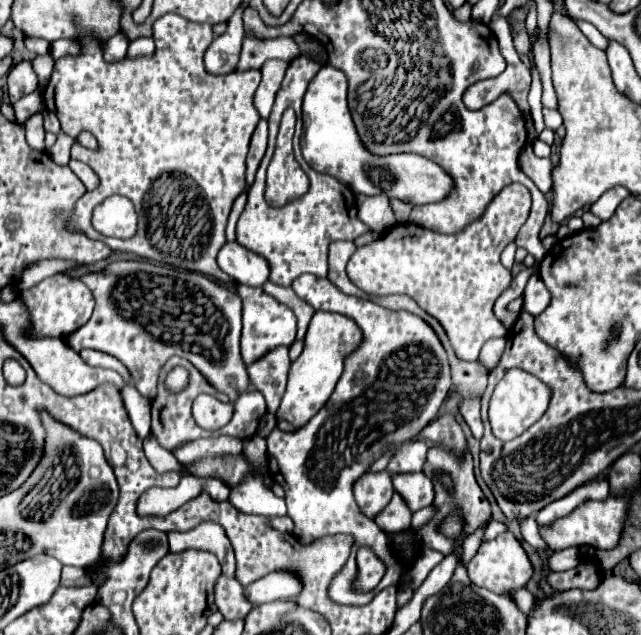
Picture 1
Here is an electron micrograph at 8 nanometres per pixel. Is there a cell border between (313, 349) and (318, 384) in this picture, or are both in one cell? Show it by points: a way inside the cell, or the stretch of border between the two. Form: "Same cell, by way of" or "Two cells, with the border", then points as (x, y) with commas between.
Same cell, by way of (315, 367)

